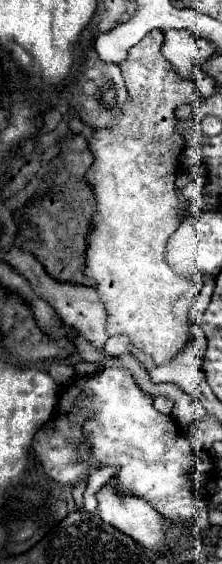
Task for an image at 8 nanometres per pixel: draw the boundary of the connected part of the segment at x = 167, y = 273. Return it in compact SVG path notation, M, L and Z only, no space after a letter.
M152 30L136 46L130 48L128 58L120 64L126 88L130 92L128 104L120 122L112 130L94 130L90 138L90 150L94 154L94 164L86 174L86 180L92 184L96 194L96 214L94 230L90 234L90 244L86 252L86 276L96 280L96 290L108 310L108 334L126 334L130 342L150 356L154 366L170 362L186 344L190 344L192 328L190 308L200 284L196 280L178 276L164 258L166 242L176 232L180 224L180 194L174 186L176 182L176 164L180 150L184 148L182 136L176 132L174 110L180 104L198 100L198 88L192 80L180 78L172 64L162 56L162 32Z

